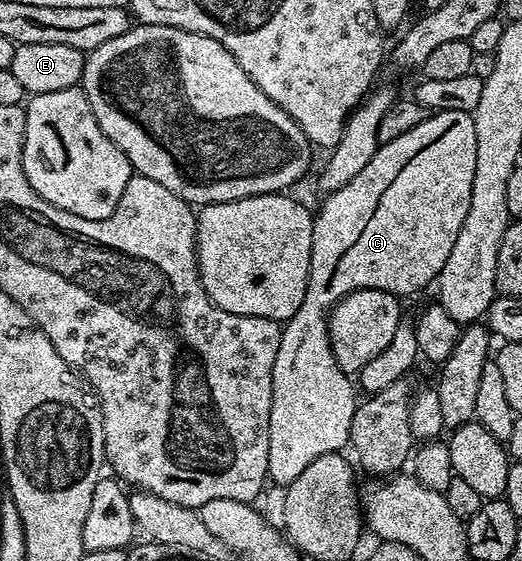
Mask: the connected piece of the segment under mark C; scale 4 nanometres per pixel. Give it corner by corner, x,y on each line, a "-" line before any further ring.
442,111
432,113
418,127
413,127
411,131
406,131
406,135
398,135
390,143
381,145
376,150
374,159
350,179
344,187
338,191
327,194
323,198
324,202
314,213
312,222
312,250
310,251
310,271
308,272
308,286
306,295
302,299
302,307
294,311
294,315
289,321
283,322
280,330
280,342
278,343
278,356
274,359
274,379
272,380
272,402
270,403
270,447
268,448
268,481
271,484
287,487
314,463
314,459
322,459
322,455
341,452
349,444
350,423
354,419
354,411
358,404
357,386
349,374
344,373
338,367
334,359
334,351
330,347
328,338
328,315
333,307
339,303
346,295
350,295
359,289
377,289
393,293
396,297
407,299
411,293
420,293
428,284
435,282
439,278
442,267
446,267
446,259
450,251
454,248
454,242
458,240
458,231
462,231
462,222
466,220
466,211
470,211
470,191
474,187
474,163
476,162
476,140
474,139
474,119
471,113
462,111

